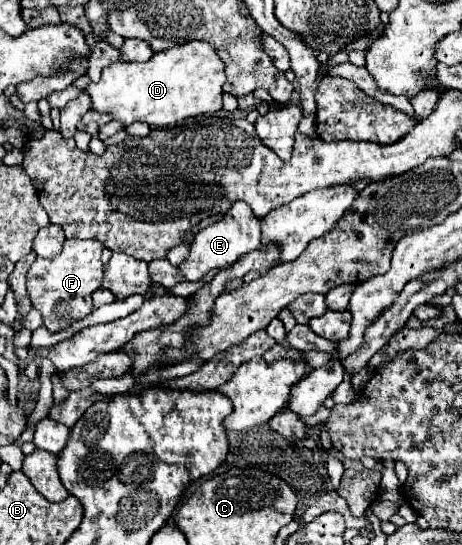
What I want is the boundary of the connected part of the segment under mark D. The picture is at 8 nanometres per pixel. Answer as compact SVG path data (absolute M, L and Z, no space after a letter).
M192 41L168 51L154 53L146 63L118 61L102 71L98 83L90 83L86 93L92 99L92 109L110 115L126 127L144 121L148 125L166 127L186 117L206 115L222 109L222 85L226 81L224 63L206 41Z

